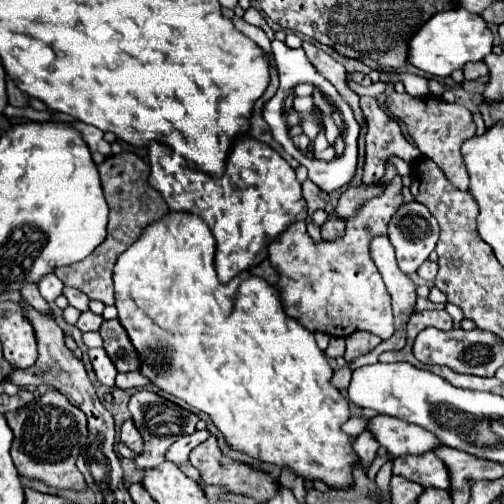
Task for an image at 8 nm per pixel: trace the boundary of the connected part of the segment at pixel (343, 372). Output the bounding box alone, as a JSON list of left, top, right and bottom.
[331,366,351,394]

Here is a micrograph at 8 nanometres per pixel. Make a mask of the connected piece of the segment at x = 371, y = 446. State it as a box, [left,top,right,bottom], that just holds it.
[353,430,379,470]

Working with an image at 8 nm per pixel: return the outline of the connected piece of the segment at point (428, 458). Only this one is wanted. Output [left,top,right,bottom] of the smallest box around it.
[393,454,449,490]

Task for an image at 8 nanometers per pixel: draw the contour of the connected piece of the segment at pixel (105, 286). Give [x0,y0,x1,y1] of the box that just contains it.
[55,152,167,306]

